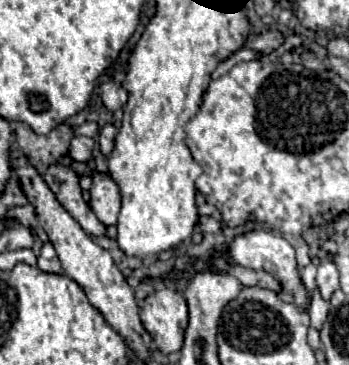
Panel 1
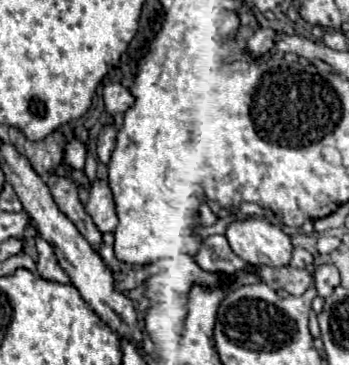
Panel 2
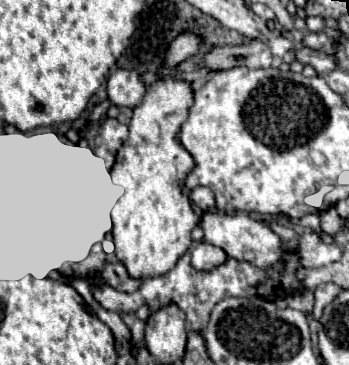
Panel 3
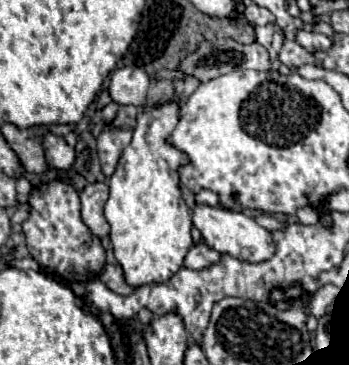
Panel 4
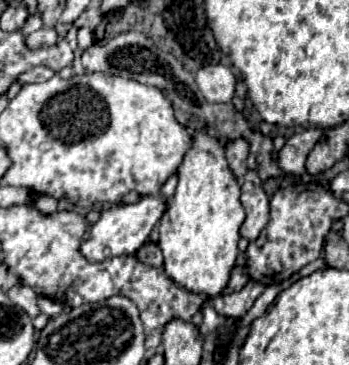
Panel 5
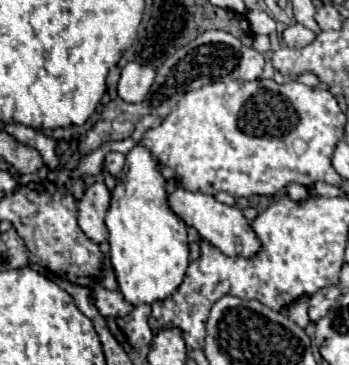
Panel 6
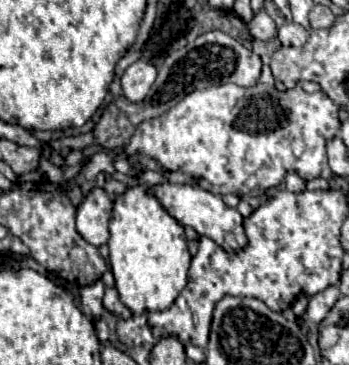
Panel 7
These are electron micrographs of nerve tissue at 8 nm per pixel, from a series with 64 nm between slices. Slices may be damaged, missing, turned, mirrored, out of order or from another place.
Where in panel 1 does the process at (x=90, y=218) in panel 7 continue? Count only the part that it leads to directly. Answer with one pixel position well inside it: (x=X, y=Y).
(x=105, y=197)

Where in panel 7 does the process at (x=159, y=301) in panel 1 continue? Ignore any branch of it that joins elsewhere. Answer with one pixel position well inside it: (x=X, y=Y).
(x=168, y=359)

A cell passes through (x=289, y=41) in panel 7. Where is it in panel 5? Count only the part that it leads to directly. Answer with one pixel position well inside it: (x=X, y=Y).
(x=46, y=37)

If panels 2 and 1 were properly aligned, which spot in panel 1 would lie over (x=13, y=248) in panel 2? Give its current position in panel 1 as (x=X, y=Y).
(x=13, y=243)

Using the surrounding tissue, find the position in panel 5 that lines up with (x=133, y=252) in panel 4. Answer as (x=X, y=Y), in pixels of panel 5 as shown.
(x=215, y=252)

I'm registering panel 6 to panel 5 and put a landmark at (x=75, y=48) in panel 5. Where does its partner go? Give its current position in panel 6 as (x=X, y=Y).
(x=273, y=48)

